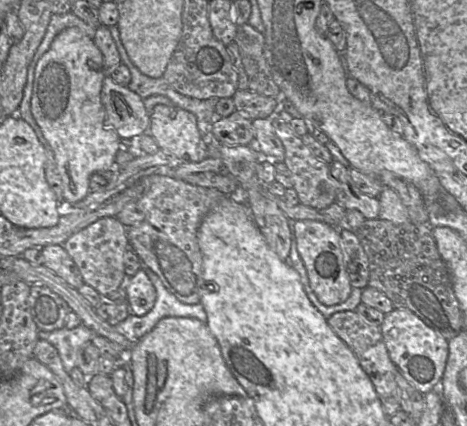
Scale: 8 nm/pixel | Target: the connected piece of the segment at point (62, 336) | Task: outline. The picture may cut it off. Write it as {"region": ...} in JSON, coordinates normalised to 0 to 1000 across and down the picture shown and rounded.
{"region":[[[173,758],[158,772],[131,770],[111,779],[81,777],[86,796],[109,805],[124,824],[139,871],[148,878],[165,859],[167,826],[176,810],[210,784]]]}

